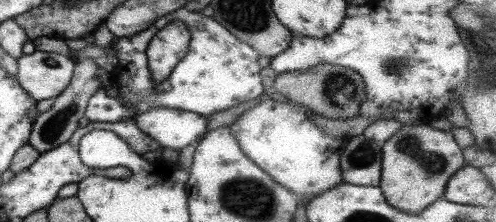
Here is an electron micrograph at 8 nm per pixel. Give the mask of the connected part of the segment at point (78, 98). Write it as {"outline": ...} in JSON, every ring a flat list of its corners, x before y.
{"outline":[[75,59,75,69,71,76,71,81,57,97,54,98,53,105,46,112,38,114,31,124,29,130,28,144,39,153,46,153,69,140,73,131,78,127,79,118,84,116,89,98,101,87,101,82,96,77,95,59]]}

